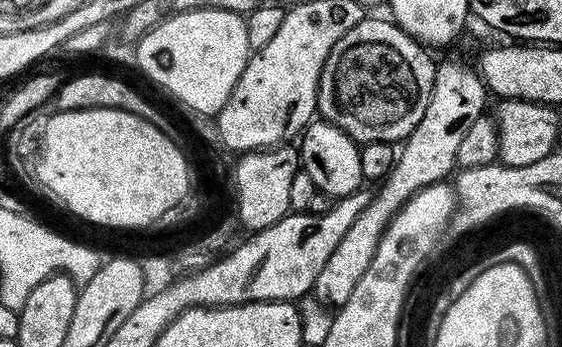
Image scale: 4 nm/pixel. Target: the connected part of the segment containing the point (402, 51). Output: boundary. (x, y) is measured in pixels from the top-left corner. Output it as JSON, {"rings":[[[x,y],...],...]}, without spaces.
{"rings":[[[365,17],[361,23],[354,25],[354,29],[350,29],[350,33],[346,33],[346,37],[342,37],[342,41],[338,41],[338,45],[334,45],[334,49],[330,49],[326,65],[322,65],[316,94],[319,118],[338,125],[338,129],[361,145],[374,141],[399,144],[407,139],[418,121],[422,121],[422,113],[426,113],[436,76],[436,63],[428,56],[431,54],[417,40],[411,39],[403,27],[384,19]]]}

